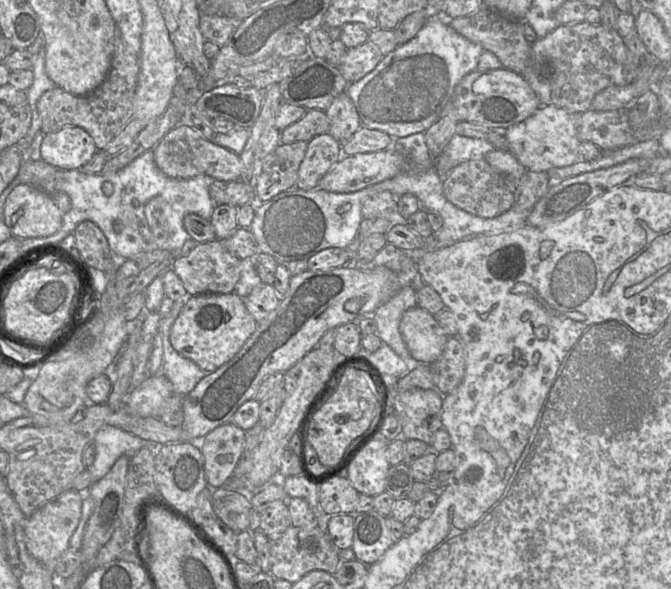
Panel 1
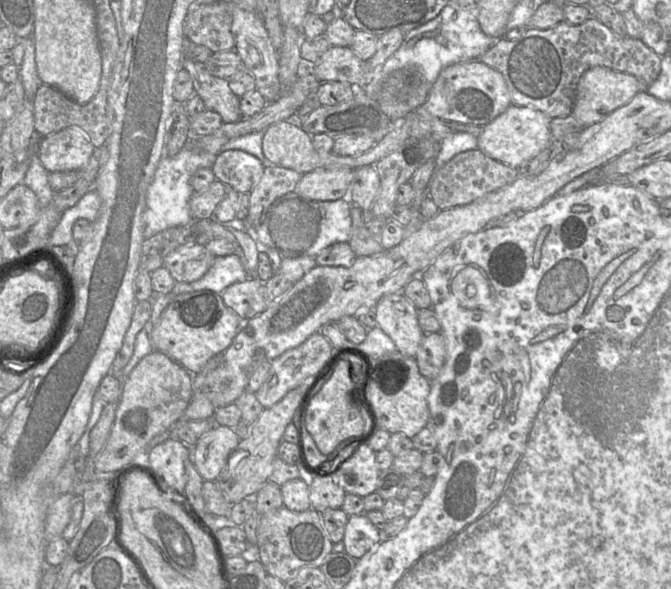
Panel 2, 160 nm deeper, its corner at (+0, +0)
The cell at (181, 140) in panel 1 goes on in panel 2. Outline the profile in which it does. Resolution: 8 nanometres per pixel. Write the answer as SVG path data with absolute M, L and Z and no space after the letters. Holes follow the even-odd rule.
M227 150L217 154L210 169L216 180L240 194L249 194L259 182L264 166L257 157L243 150Z

